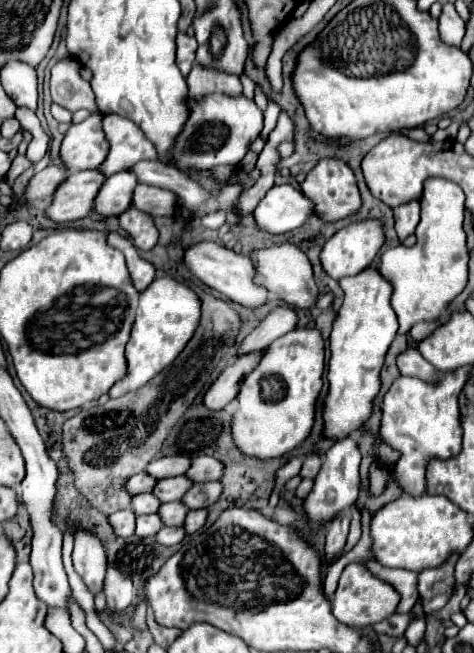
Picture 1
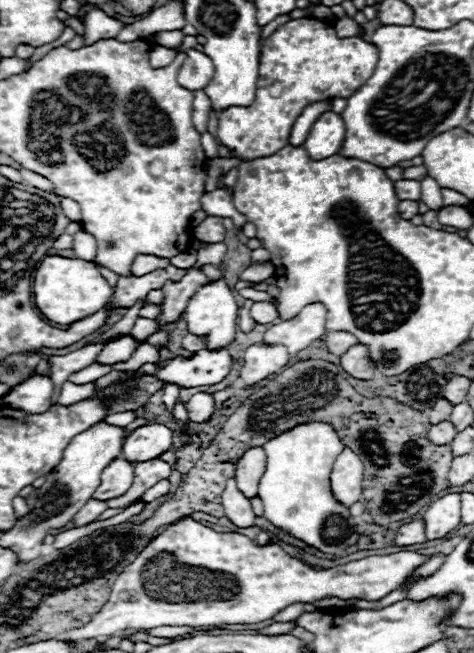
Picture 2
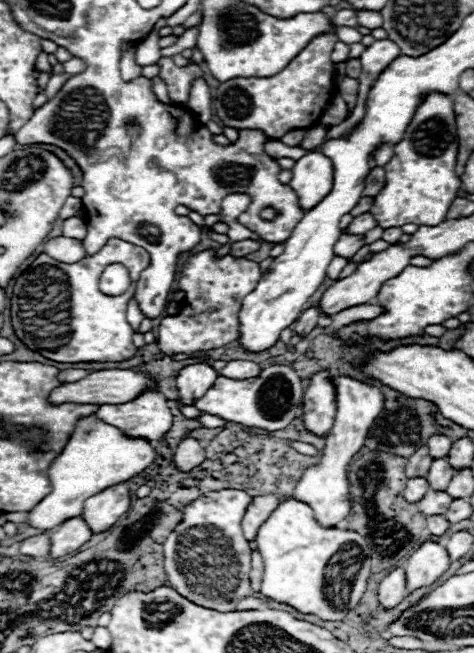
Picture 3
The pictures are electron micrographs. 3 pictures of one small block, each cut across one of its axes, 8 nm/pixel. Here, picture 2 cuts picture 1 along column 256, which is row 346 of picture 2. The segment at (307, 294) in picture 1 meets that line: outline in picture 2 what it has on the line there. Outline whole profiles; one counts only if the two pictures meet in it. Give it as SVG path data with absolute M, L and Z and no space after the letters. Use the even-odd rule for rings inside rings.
M252 344L244 352L244 366L240 372L240 382L244 386L252 386L266 376L278 372L286 366L290 354L284 346L266 346L266 344Z

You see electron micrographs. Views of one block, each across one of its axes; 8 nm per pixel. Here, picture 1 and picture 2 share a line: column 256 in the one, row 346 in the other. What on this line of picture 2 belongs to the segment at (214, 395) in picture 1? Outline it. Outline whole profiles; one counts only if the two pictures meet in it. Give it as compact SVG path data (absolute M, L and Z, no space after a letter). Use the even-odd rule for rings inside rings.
M360 344L352 346L352 350L346 350L340 356L340 366L344 368L344 372L358 380L370 380L376 372L376 368L368 362L368 350L364 350L364 346Z

